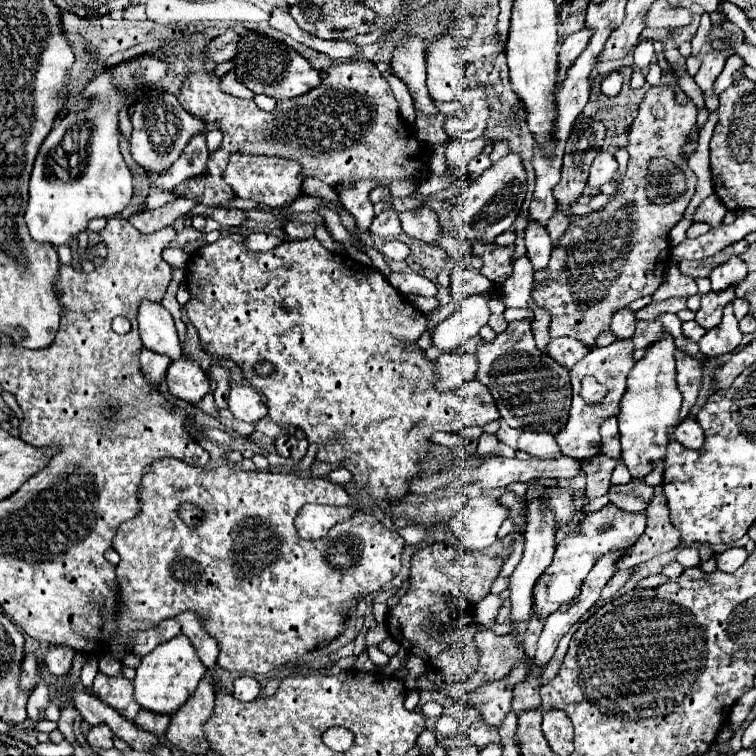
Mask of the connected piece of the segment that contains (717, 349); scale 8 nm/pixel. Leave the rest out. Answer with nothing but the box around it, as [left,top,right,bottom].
[699,304,743,360]

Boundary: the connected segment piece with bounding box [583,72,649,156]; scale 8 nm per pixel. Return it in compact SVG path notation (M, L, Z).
M625 72L625 84L619 96L603 96L601 90L597 88L597 84L591 88L591 98L583 110L585 118L593 118L599 120L607 126L607 138L603 144L603 150L613 154L617 152L617 148L625 148L627 146L627 134L631 130L631 124L637 116L637 108L641 102L641 96L647 92L645 84L639 90L629 88L629 72Z

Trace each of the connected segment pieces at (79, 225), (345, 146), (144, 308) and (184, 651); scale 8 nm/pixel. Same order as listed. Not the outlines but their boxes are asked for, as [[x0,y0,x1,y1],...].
[[25,56,167,248],[149,60,429,208],[137,300,183,362],[133,636,205,714]]

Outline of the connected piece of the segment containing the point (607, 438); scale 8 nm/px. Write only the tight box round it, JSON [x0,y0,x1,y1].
[601,418,621,458]

